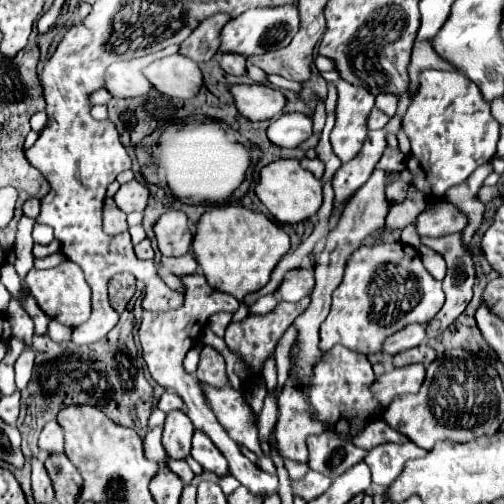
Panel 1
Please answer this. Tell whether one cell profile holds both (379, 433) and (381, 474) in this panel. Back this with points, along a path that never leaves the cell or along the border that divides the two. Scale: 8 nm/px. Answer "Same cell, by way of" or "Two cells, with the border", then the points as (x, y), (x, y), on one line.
Two cells, with the border (368, 451), (370, 451), (370, 449), (375, 449), (378, 445), (383, 445), (384, 443), (404, 444), (407, 443), (409, 440)

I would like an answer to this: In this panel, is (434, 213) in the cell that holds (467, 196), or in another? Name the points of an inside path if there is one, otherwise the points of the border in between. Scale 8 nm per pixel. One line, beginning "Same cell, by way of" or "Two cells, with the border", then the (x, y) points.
Two cells, with the border (445, 200), (449, 201), (453, 208), (457, 208), (465, 216), (466, 224), (461, 232)

